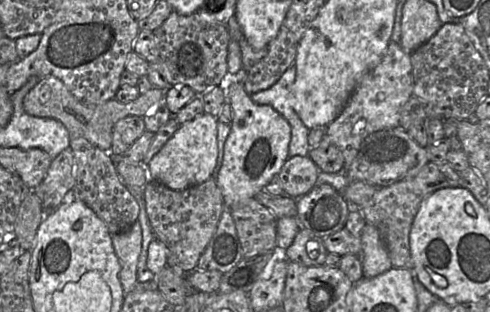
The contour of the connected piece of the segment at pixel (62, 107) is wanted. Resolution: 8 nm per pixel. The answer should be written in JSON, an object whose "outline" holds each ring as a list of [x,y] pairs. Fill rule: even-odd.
{"outline":[[[46,76],[25,95],[23,109],[31,116],[59,120],[65,125],[70,136],[84,137],[99,149],[110,152],[115,123],[126,116],[145,116],[158,105],[165,91],[153,87],[128,103],[121,103],[113,98],[100,104],[85,104],[78,100],[59,78]]]}

